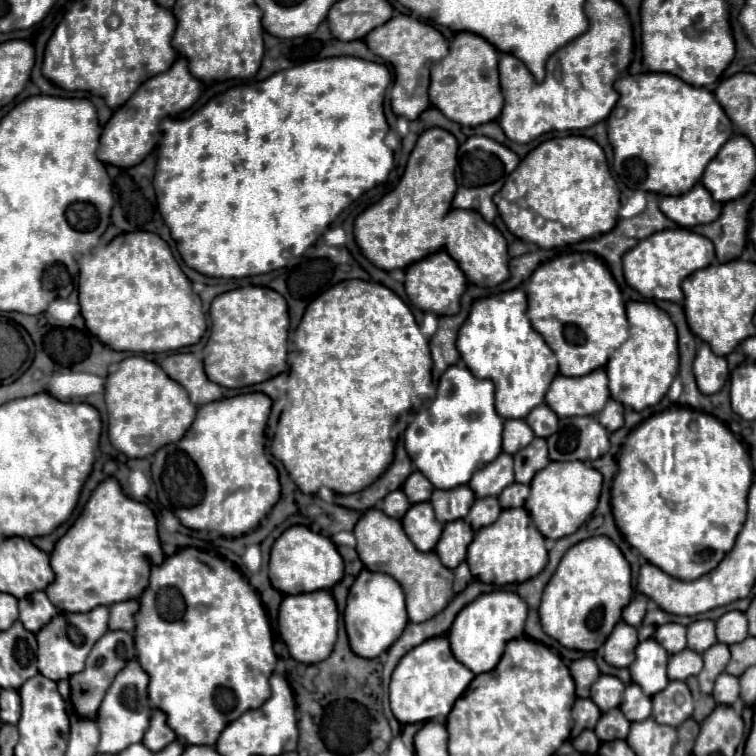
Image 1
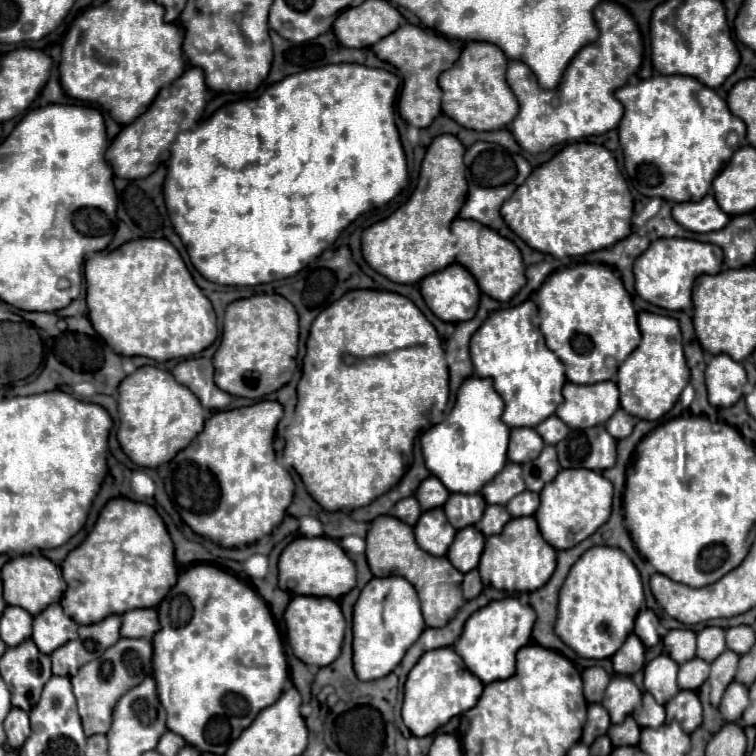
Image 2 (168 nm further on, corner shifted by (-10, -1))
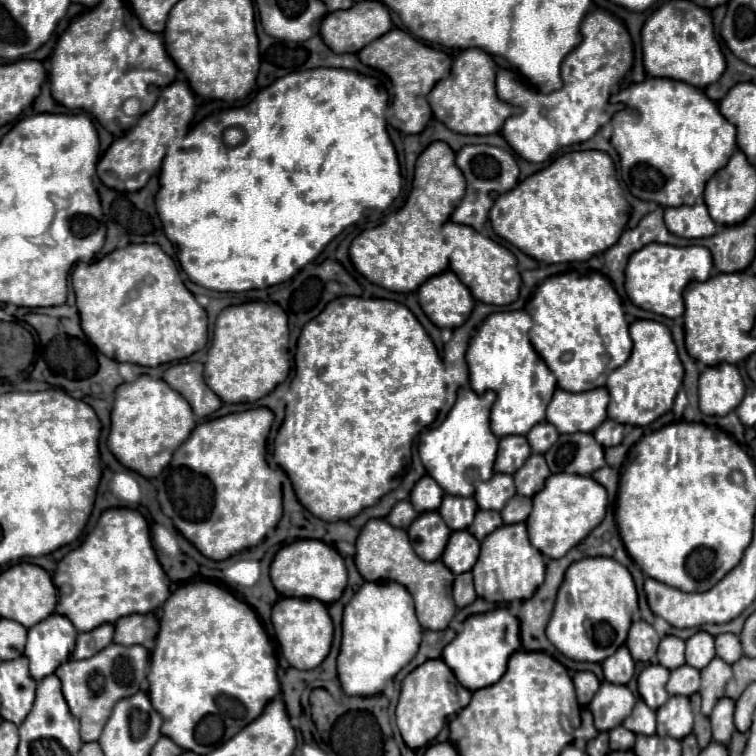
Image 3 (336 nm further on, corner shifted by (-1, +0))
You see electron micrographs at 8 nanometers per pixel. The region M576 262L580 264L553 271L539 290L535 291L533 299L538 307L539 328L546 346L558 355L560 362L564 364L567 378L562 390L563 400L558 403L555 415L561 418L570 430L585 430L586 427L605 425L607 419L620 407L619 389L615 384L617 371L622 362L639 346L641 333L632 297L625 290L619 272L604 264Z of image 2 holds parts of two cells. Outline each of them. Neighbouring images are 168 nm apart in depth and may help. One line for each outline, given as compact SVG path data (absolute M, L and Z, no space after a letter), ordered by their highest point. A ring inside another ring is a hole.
M582 261L576 262L579 262L580 264L570 266L570 268L564 268L564 270L560 267L557 271L553 271L553 274L548 276L546 281L541 284L539 290L535 291L533 299L539 311L540 332L543 334L546 346L552 350L554 354L558 355L560 362L564 364L567 381L580 385L589 385L590 383L604 382L608 380L615 381L619 366L622 365L622 362L624 362L632 352L634 352L634 349L637 348L641 342L641 333L637 322L637 311L634 310L632 297L629 295L628 291L625 290L621 276L615 268L599 263L589 264Z
M611 380L589 385L566 381L562 397L555 415L561 418L570 430L585 430L586 427L605 425L607 419L620 407L619 389L615 381Z

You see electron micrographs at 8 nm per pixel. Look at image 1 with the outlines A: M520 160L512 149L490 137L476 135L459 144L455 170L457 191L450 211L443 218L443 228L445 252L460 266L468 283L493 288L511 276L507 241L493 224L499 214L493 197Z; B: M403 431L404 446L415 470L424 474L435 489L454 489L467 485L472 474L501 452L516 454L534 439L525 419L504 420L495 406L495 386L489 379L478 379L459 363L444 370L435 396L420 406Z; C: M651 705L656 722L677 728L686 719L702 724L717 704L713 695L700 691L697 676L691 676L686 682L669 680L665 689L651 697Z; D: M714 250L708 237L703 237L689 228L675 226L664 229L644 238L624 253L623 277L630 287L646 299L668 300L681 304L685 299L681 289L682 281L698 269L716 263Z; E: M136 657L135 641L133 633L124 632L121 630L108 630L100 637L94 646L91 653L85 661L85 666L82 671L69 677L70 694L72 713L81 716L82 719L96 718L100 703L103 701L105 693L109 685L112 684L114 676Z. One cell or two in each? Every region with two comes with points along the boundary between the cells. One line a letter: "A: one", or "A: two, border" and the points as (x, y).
A: two, border (451, 208), (476, 210), (492, 224)
B: two, border (505, 420), (501, 435), (502, 451)
C: two, border (685, 682), (693, 699), (692, 718)
D: one
E: one

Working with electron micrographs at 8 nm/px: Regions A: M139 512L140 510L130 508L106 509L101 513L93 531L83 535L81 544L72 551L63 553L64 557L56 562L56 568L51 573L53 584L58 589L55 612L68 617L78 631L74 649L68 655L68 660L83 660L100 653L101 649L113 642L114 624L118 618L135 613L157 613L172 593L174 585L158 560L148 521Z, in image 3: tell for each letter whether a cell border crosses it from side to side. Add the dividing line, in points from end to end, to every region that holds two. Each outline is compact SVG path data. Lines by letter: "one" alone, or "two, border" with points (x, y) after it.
A: two, border (113, 624), (105, 622), (87, 631), (78, 632)

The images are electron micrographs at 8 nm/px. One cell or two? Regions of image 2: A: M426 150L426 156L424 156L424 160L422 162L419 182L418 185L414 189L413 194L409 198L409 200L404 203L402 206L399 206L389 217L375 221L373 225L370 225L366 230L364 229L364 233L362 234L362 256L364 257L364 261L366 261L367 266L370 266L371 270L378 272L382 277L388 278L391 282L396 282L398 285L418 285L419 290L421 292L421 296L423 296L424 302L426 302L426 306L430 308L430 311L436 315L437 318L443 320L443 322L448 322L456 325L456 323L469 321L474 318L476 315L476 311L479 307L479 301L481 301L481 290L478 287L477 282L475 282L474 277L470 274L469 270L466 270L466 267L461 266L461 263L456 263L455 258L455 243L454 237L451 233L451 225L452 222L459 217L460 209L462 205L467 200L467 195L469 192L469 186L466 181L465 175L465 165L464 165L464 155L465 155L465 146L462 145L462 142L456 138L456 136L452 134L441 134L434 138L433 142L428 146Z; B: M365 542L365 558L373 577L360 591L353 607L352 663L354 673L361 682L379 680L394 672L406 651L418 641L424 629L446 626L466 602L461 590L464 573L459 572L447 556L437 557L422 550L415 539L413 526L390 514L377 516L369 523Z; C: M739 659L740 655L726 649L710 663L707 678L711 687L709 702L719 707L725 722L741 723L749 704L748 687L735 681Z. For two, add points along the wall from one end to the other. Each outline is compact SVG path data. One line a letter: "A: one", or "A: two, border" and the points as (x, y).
A: two, border (455, 263), (451, 262), (444, 269), (440, 269), (436, 273), (427, 274), (418, 284)
B: two, border (373, 577), (401, 575), (415, 589), (419, 599), (421, 614), (427, 626)
C: two, border (734, 681), (726, 687), (718, 704), (719, 706)

